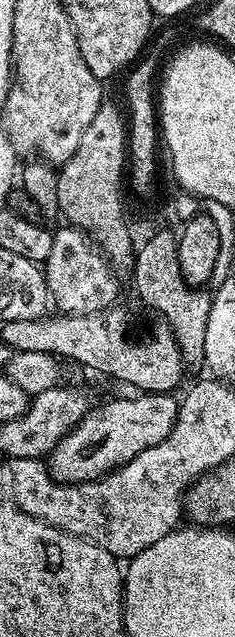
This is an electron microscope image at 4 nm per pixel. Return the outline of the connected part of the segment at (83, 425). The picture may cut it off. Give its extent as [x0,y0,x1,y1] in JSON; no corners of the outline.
[49,392,179,484]

